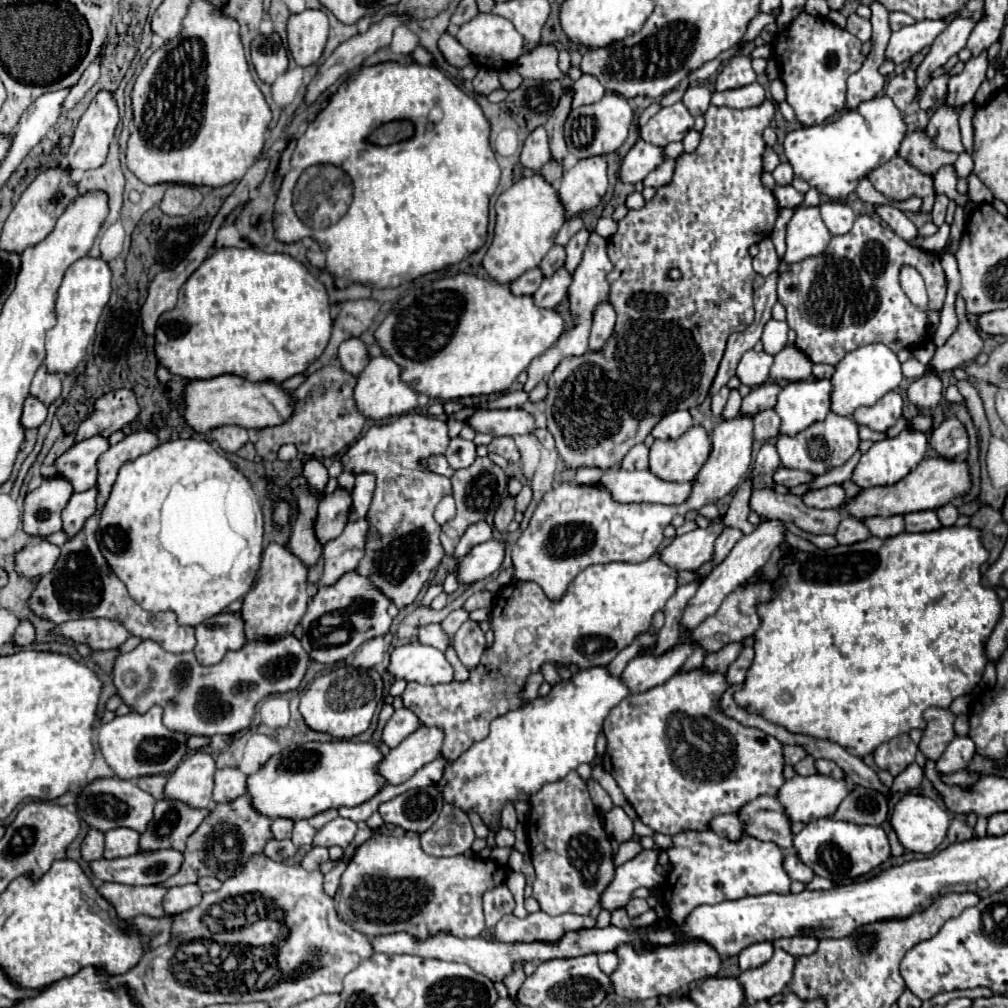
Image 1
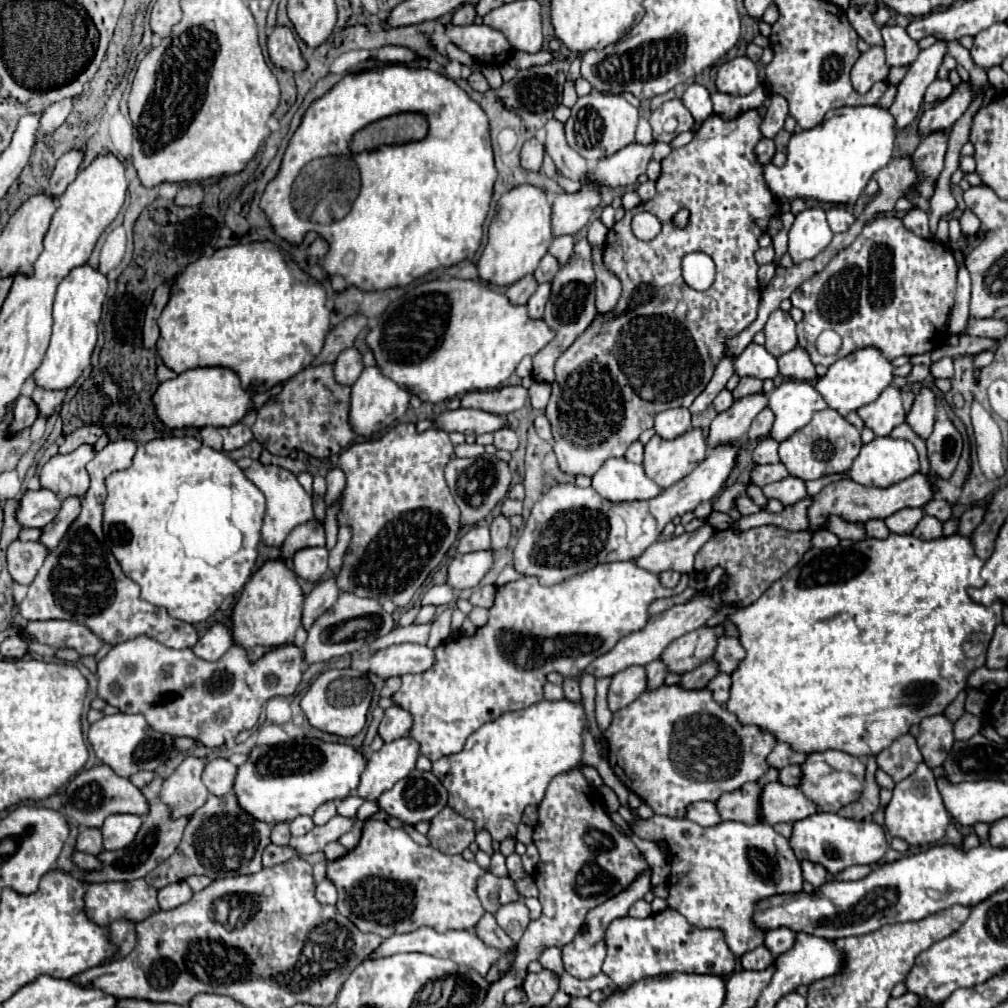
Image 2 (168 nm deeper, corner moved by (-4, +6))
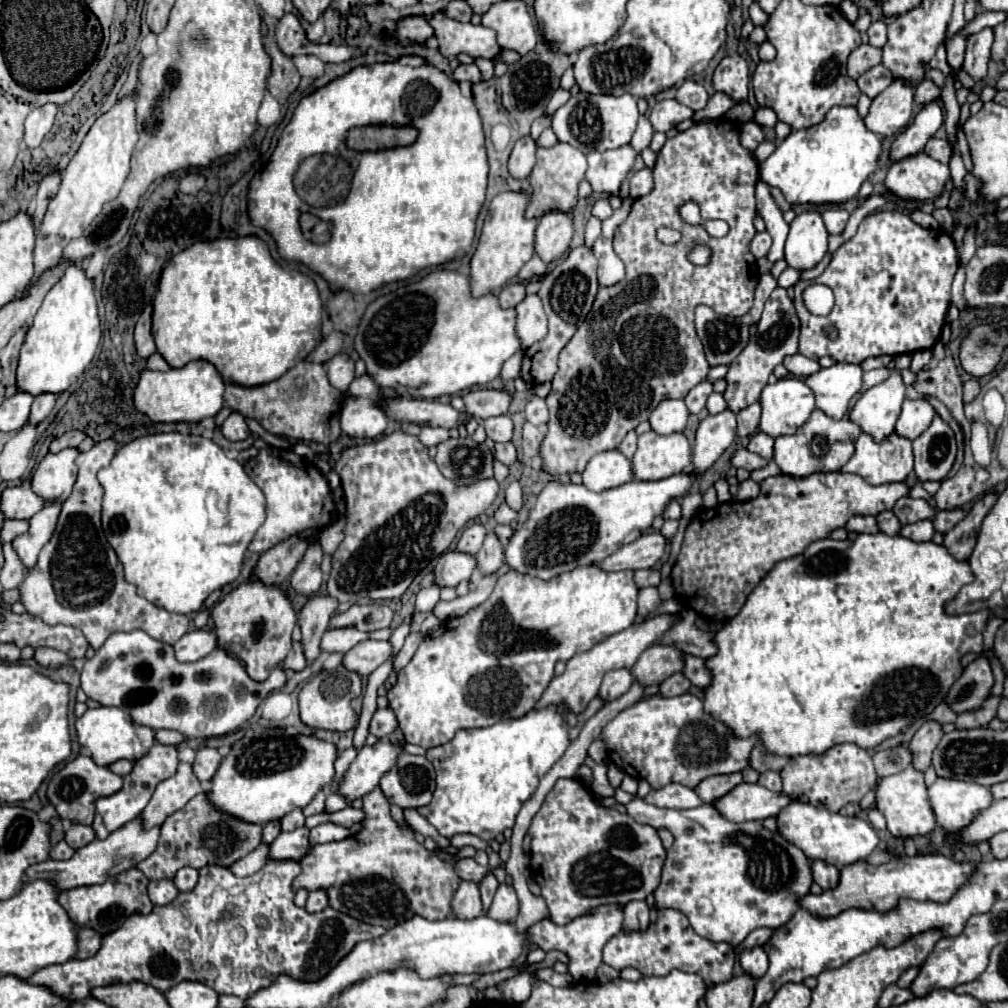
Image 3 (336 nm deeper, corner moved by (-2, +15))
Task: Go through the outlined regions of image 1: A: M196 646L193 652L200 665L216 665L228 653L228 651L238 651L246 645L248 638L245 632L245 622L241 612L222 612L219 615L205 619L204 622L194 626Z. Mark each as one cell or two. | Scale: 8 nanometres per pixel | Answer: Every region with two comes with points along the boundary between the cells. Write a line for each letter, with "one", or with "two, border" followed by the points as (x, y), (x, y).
A: one

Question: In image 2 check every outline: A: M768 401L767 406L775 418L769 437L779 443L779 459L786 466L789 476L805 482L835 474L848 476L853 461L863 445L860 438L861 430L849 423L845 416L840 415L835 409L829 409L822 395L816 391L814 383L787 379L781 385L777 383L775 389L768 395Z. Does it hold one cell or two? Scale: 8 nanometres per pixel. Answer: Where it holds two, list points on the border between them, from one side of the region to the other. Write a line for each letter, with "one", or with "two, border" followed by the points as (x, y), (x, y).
A: two, border (827, 408), (818, 410), (803, 427), (793, 432), (779, 444)

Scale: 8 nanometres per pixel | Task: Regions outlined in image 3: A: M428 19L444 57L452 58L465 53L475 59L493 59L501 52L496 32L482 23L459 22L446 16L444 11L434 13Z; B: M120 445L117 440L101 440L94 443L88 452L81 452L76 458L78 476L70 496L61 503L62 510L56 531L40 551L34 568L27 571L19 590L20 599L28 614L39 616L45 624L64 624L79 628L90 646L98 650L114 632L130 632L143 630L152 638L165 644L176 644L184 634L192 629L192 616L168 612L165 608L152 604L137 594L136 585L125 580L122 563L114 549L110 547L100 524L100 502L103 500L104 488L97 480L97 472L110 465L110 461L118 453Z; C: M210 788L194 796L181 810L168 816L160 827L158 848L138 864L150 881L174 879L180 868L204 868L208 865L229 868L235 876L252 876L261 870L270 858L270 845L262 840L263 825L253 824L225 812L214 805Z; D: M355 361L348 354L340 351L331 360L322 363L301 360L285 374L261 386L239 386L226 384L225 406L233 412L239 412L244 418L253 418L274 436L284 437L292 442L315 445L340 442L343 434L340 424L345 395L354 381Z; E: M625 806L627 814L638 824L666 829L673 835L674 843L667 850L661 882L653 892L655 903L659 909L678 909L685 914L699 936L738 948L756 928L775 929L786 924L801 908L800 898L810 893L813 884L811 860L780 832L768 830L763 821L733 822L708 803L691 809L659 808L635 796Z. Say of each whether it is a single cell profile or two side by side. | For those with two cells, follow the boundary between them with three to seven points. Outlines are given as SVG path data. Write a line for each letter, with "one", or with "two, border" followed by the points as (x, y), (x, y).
A: one
B: one
C: two, border (262, 840), (243, 858), (228, 867)
D: two, border (325, 365), (328, 380), (345, 394)
E: one

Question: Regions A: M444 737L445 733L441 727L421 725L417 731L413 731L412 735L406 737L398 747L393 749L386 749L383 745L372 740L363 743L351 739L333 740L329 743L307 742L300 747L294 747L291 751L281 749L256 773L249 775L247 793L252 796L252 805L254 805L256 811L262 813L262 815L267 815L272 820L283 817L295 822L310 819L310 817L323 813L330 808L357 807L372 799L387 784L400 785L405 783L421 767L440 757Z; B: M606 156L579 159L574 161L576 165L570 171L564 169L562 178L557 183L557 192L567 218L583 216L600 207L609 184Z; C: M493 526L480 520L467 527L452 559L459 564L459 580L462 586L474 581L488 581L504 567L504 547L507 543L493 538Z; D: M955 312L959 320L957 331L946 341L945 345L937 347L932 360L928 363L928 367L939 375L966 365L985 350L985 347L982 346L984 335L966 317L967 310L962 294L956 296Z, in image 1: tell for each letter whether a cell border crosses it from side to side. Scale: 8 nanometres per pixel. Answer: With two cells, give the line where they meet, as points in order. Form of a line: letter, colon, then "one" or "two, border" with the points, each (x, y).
A: two, border (387, 749), (377, 767), (377, 771), (387, 783)
B: one
C: two, border (493, 538), (476, 544), (461, 559), (456, 561)
D: one

